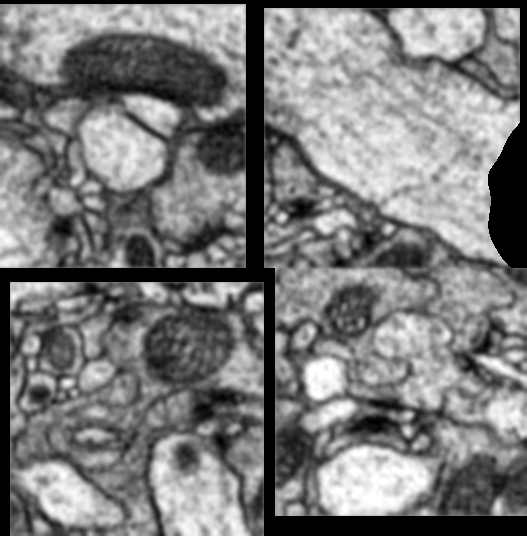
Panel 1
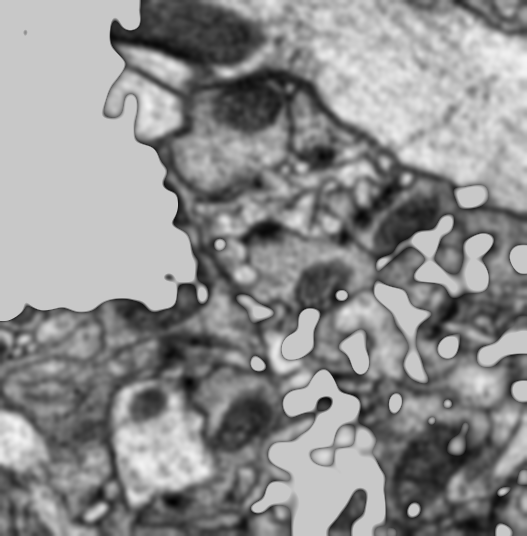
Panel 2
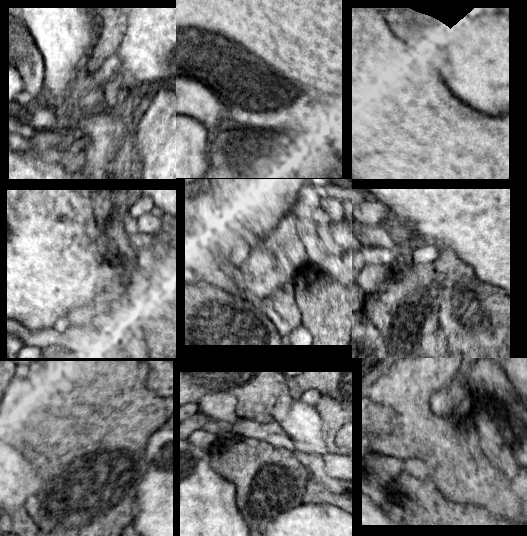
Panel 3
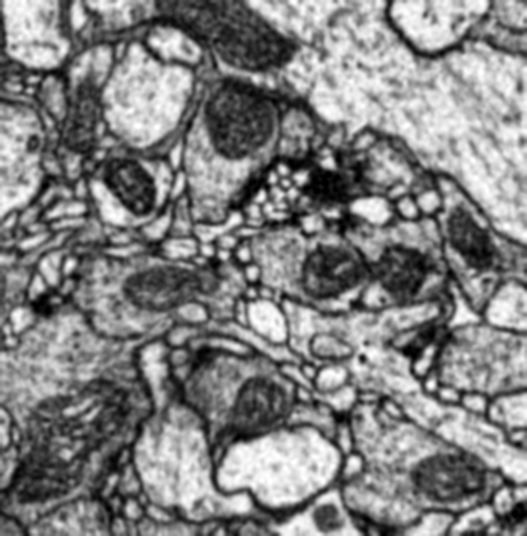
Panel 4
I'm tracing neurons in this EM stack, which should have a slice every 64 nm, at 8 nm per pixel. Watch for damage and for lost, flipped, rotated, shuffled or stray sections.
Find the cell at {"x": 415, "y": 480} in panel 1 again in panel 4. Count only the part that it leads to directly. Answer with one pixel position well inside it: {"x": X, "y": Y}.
{"x": 286, "y": 469}

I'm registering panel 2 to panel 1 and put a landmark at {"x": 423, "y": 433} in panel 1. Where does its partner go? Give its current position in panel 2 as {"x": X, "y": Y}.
{"x": 381, "y": 404}

